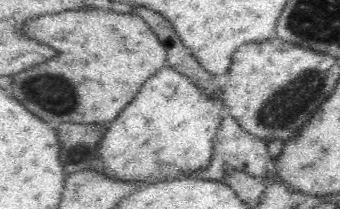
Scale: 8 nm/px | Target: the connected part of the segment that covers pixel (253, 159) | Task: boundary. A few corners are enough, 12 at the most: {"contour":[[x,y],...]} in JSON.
{"contour":[[228,114],[208,166],[189,176],[220,181],[242,171],[267,176],[267,142]]}

